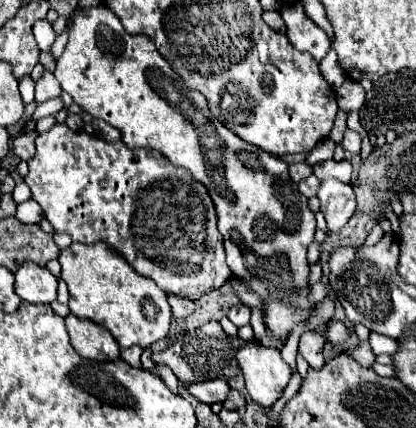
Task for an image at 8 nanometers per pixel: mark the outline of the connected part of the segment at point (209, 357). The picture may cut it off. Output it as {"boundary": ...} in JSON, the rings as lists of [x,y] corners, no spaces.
{"boundary":[[[211,320],[205,322],[203,326],[187,332],[185,336],[177,338],[169,348],[165,348],[163,352],[152,354],[151,359],[156,364],[167,364],[173,374],[181,380],[181,382],[203,382],[207,378],[233,378],[239,374],[239,364],[237,364],[237,350],[243,348],[243,344],[249,344],[253,340],[243,340],[239,336],[229,336],[225,334],[225,330],[221,328],[219,322]]]}

